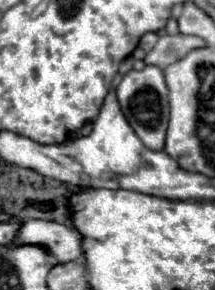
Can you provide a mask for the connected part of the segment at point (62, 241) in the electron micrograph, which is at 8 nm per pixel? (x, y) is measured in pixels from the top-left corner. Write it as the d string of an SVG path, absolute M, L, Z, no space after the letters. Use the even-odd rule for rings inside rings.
M26 220L16 236L20 244L40 244L48 248L58 262L70 262L84 258L82 238L74 228L48 220Z

